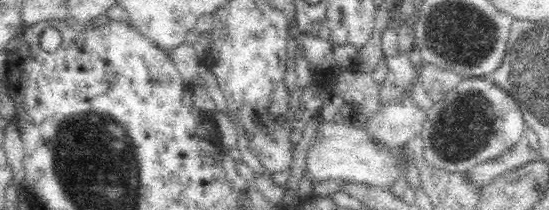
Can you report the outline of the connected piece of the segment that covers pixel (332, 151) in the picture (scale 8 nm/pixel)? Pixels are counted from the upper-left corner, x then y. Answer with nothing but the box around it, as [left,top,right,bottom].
[305,120,401,187]

